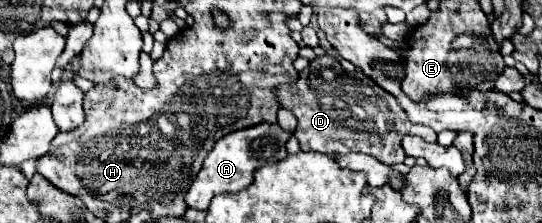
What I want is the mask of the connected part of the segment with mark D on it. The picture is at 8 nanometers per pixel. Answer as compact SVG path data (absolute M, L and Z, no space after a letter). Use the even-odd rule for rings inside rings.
M326 55L326 79L320 75L314 75L310 69L302 71L298 75L296 81L292 83L284 83L276 87L276 101L282 109L288 109L296 115L298 119L298 127L294 131L300 149L302 151L318 151L318 153L328 153L328 155L338 155L338 153L368 153L372 157L376 157L378 161L386 163L386 165L394 165L394 163L402 163L406 153L400 145L404 135L420 135L426 141L434 141L436 133L430 127L424 125L414 125L406 115L404 109L400 107L400 103L396 101L396 97L384 89L380 89L380 85L372 83L364 73L360 73L358 69L348 71L342 67L342 63L334 57Z

